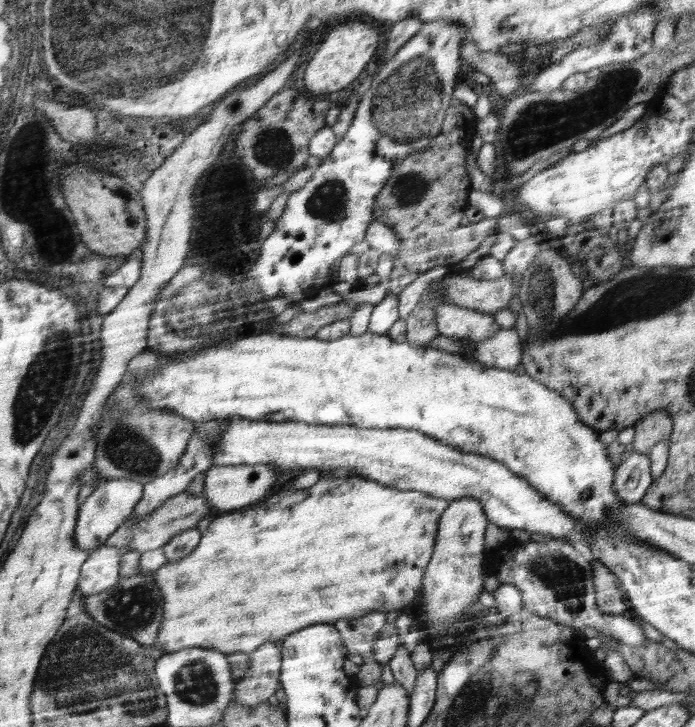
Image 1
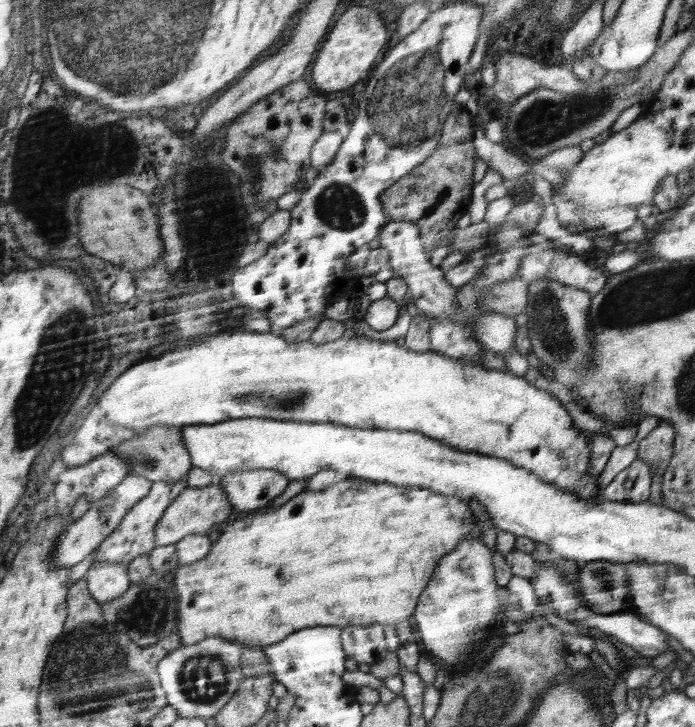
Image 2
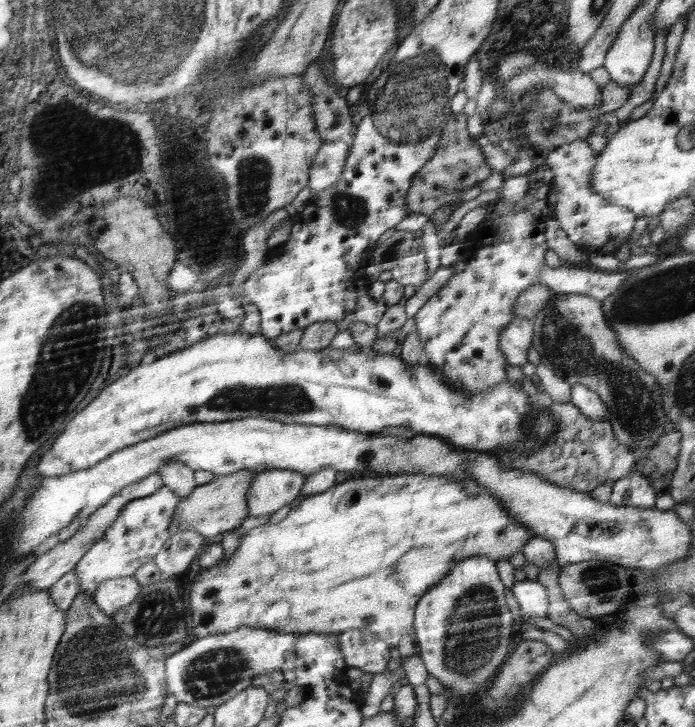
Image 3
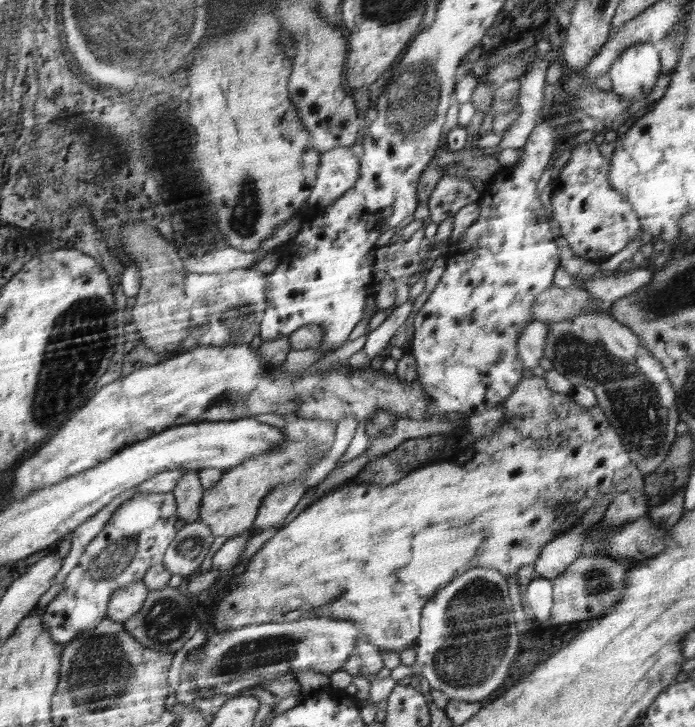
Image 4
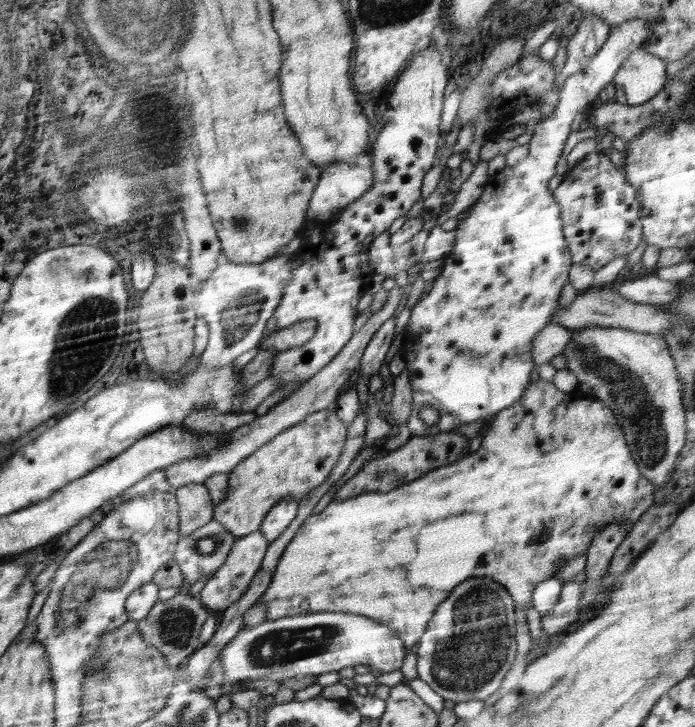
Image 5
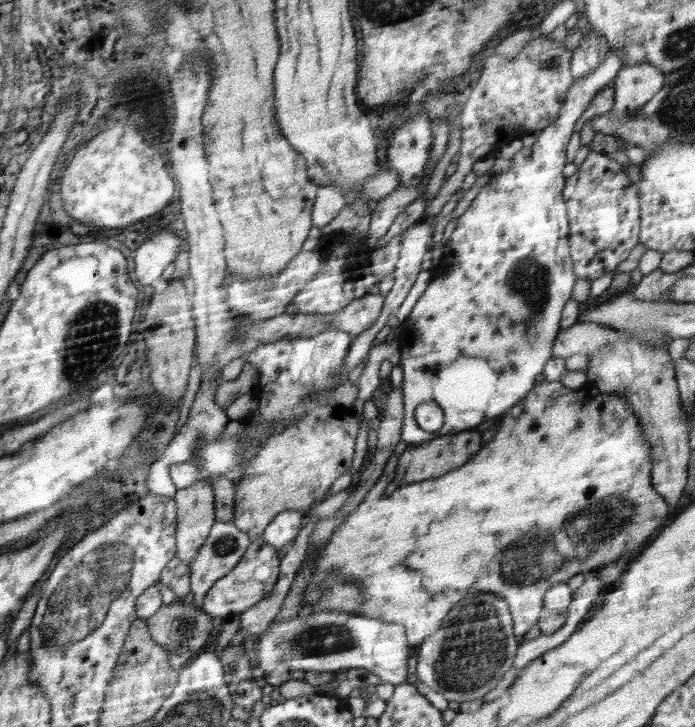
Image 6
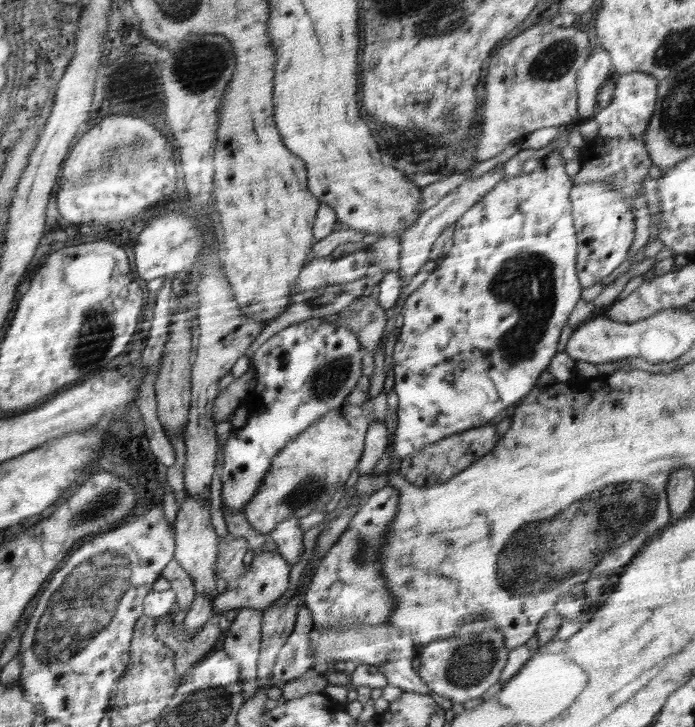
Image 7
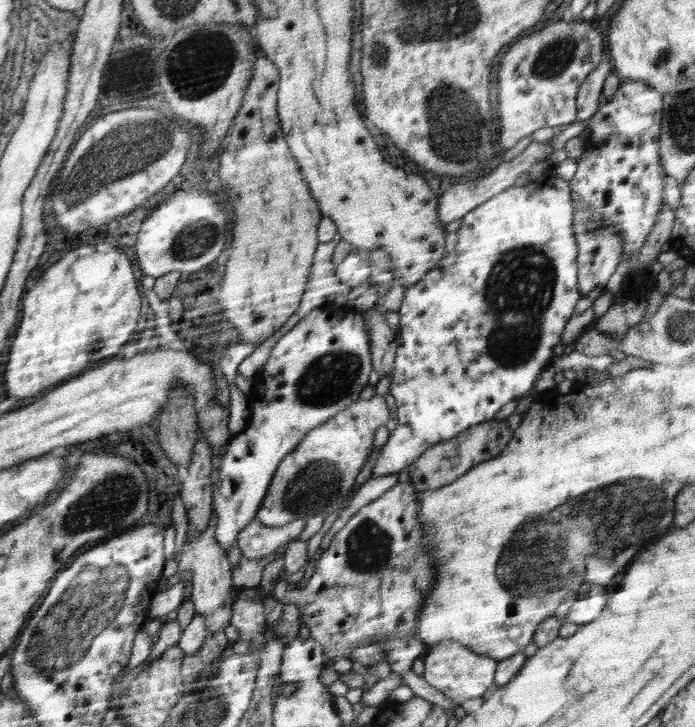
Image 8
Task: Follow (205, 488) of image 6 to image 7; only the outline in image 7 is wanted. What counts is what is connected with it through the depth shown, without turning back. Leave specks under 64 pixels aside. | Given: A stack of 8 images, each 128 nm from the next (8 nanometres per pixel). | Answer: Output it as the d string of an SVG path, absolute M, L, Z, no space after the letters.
M186 496L182 503L182 507L178 508L175 517L175 556L173 557L178 564L193 580L195 593L206 596L210 602L214 602L214 598L218 596L216 586L218 586L218 577L216 577L215 565L218 564L218 536L210 524L210 508L208 501L200 501Z

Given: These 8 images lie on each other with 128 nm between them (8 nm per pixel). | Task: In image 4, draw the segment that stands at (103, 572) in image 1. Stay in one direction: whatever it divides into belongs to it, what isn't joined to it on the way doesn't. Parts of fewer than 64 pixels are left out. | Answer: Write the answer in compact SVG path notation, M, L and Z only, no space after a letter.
M142 581L132 582L131 585L114 590L106 615L113 621L124 622L134 616L146 602L150 589Z

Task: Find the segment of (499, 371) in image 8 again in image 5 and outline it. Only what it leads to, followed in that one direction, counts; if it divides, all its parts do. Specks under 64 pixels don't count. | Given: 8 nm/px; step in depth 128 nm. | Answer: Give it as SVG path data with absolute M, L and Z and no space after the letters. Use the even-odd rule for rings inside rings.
M640 19L611 28L606 44L591 58L590 64L566 79L552 116L544 117L534 129L526 158L495 174L485 184L466 219L454 229L456 242L449 258L445 259L432 289L412 307L399 349L406 362L412 390L412 407L407 419L411 436L436 437L439 433L454 432L462 424L502 413L526 393L535 362L532 341L552 323L552 314L572 266L563 233L562 207L552 193L552 178L556 178L556 170L560 170L560 160L564 159L564 150L568 150L568 138L572 138L578 122L592 110L593 105L596 106L600 92L614 80L624 60L648 37L650 23ZM454 358L464 358L468 366L452 366ZM424 405L436 407L440 412L440 420L435 426L426 427L420 421L420 409Z

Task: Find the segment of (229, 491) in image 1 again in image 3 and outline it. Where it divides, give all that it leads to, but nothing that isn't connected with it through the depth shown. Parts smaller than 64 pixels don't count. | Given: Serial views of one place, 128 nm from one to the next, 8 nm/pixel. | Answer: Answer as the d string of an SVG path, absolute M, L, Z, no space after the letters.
M271 469L264 470L252 482L250 482L251 493L247 499L250 500L250 514L254 518L271 516L284 506L290 505L301 495L304 483L308 480L308 475L294 469Z

